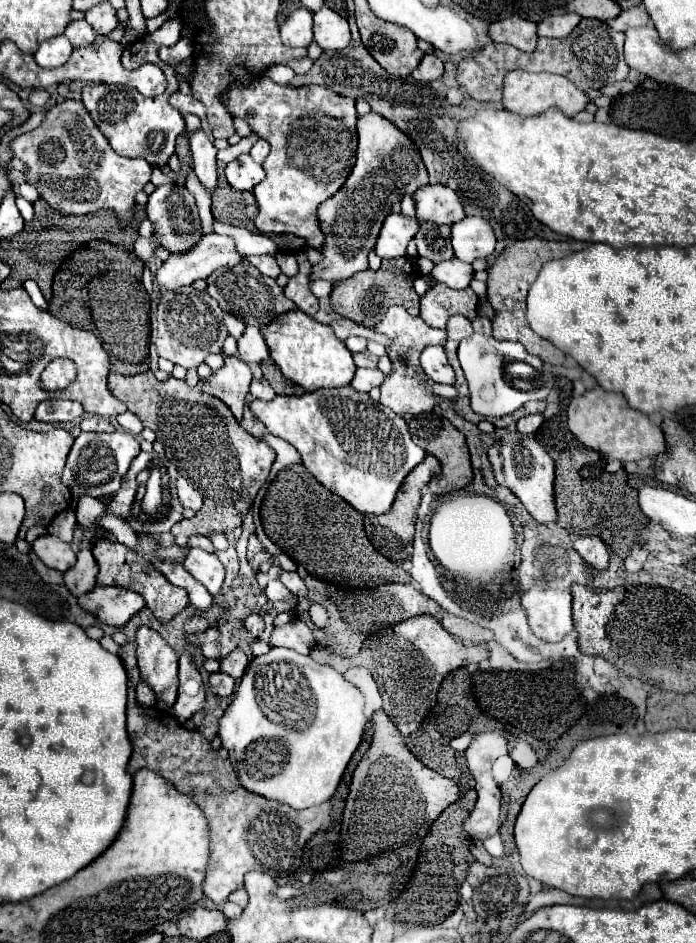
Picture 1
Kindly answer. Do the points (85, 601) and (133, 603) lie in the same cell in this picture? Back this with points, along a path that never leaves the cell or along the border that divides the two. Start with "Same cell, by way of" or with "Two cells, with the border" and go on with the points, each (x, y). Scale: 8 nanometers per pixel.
Same cell, by way of (96, 601), (113, 609)

